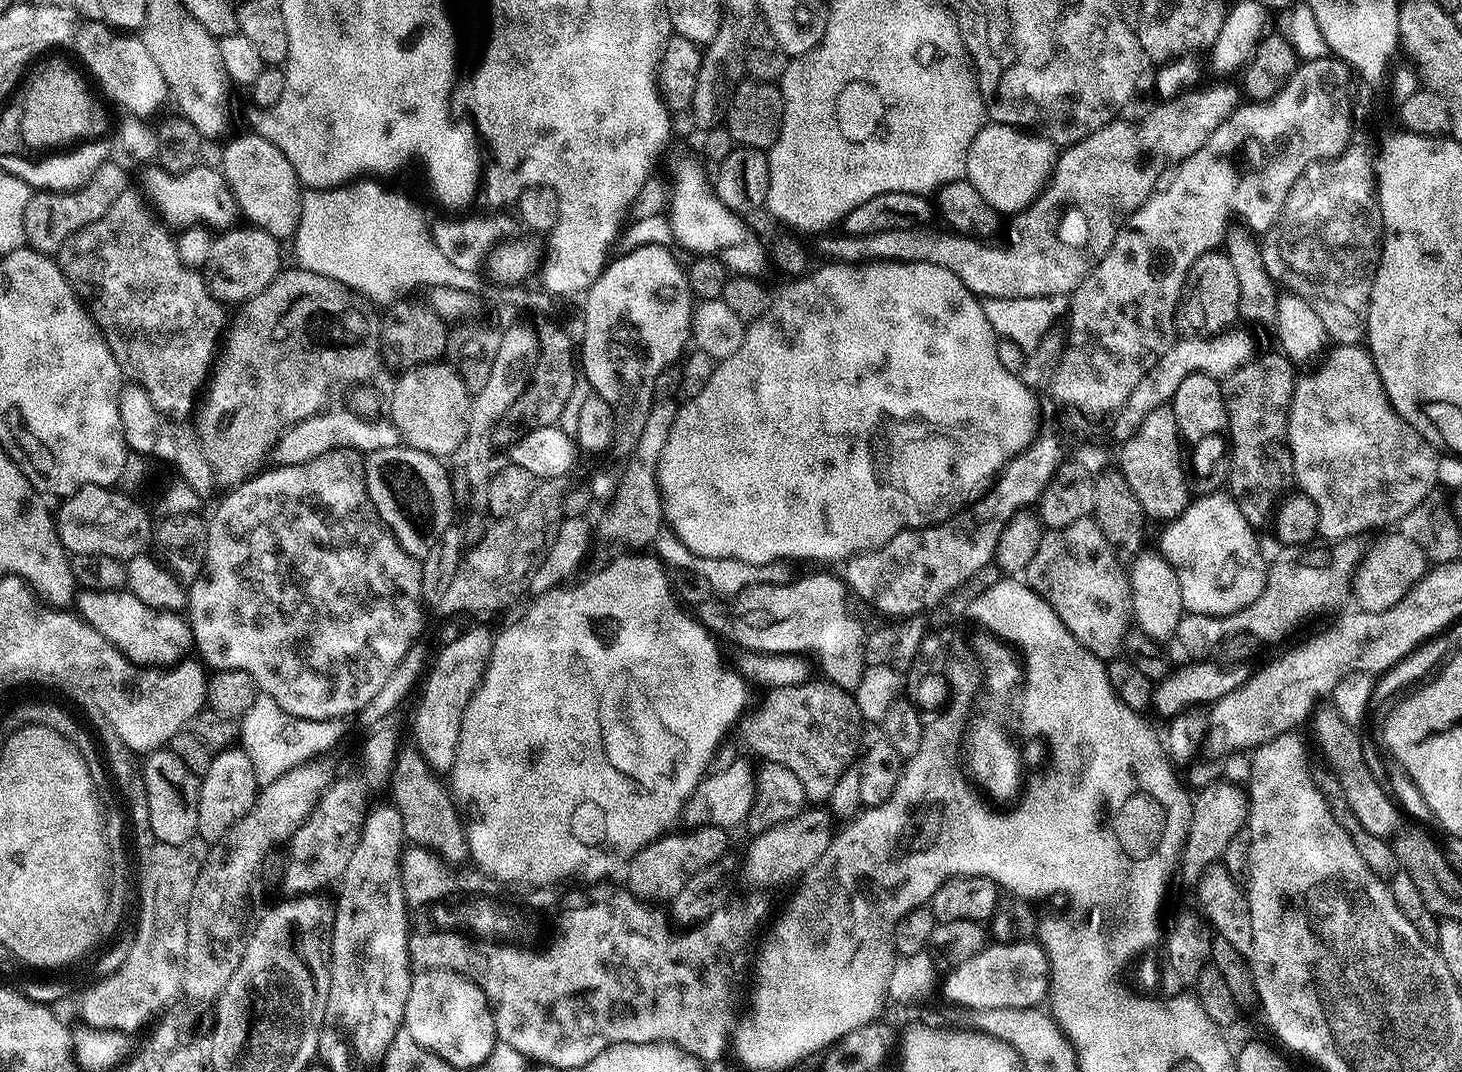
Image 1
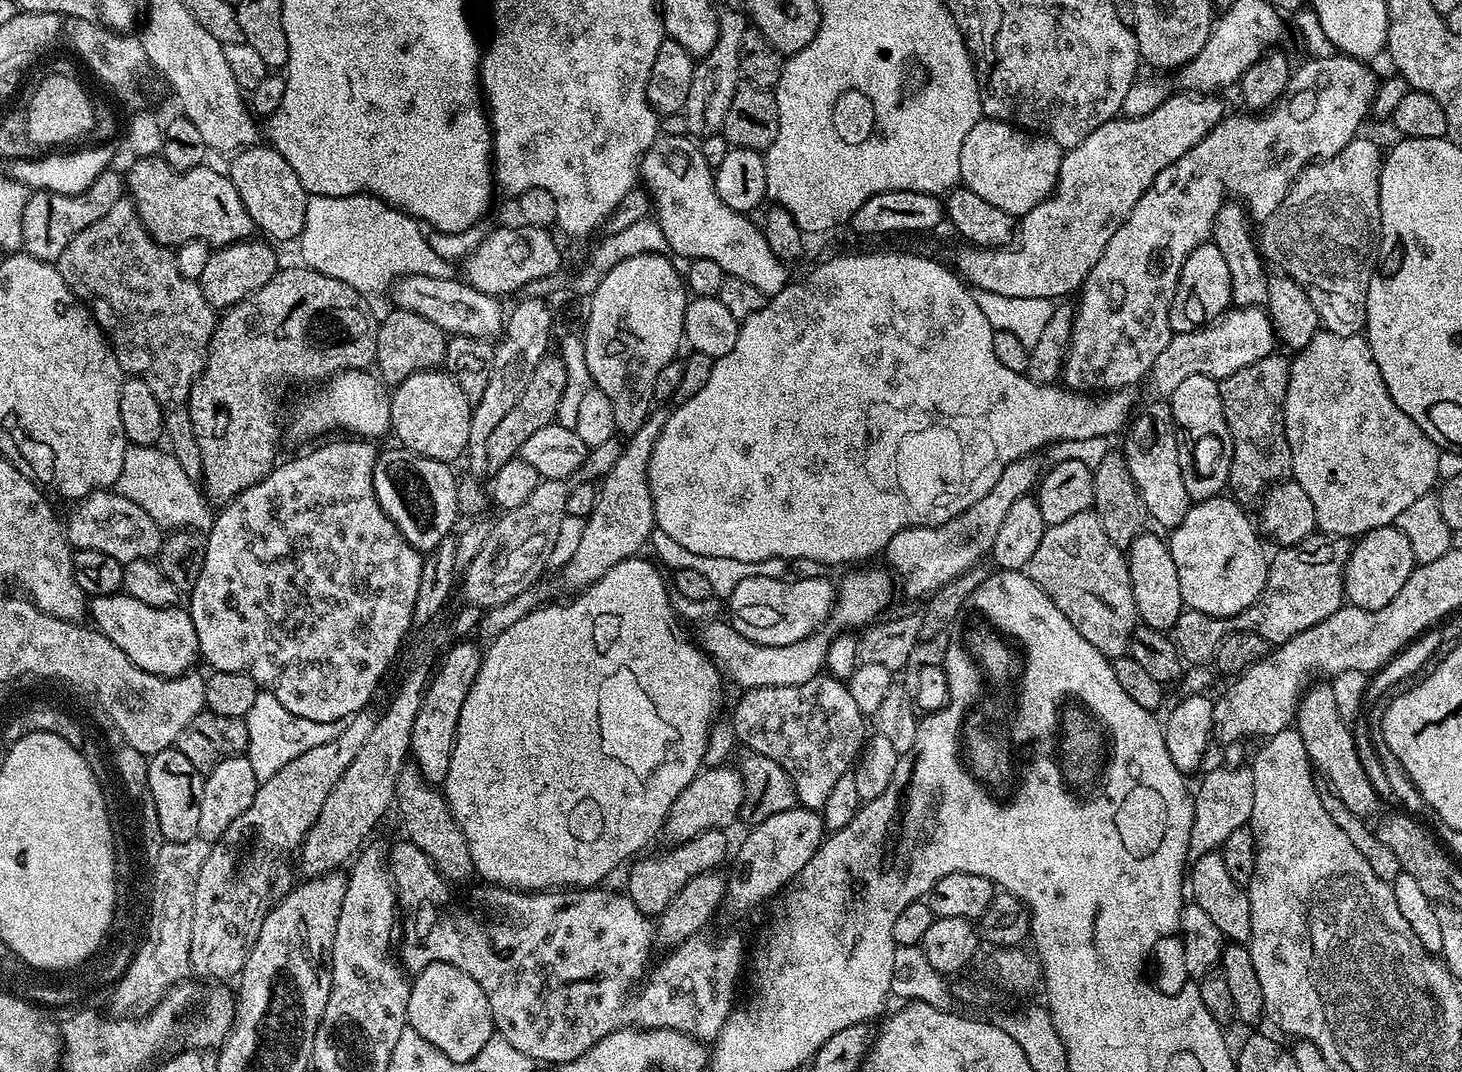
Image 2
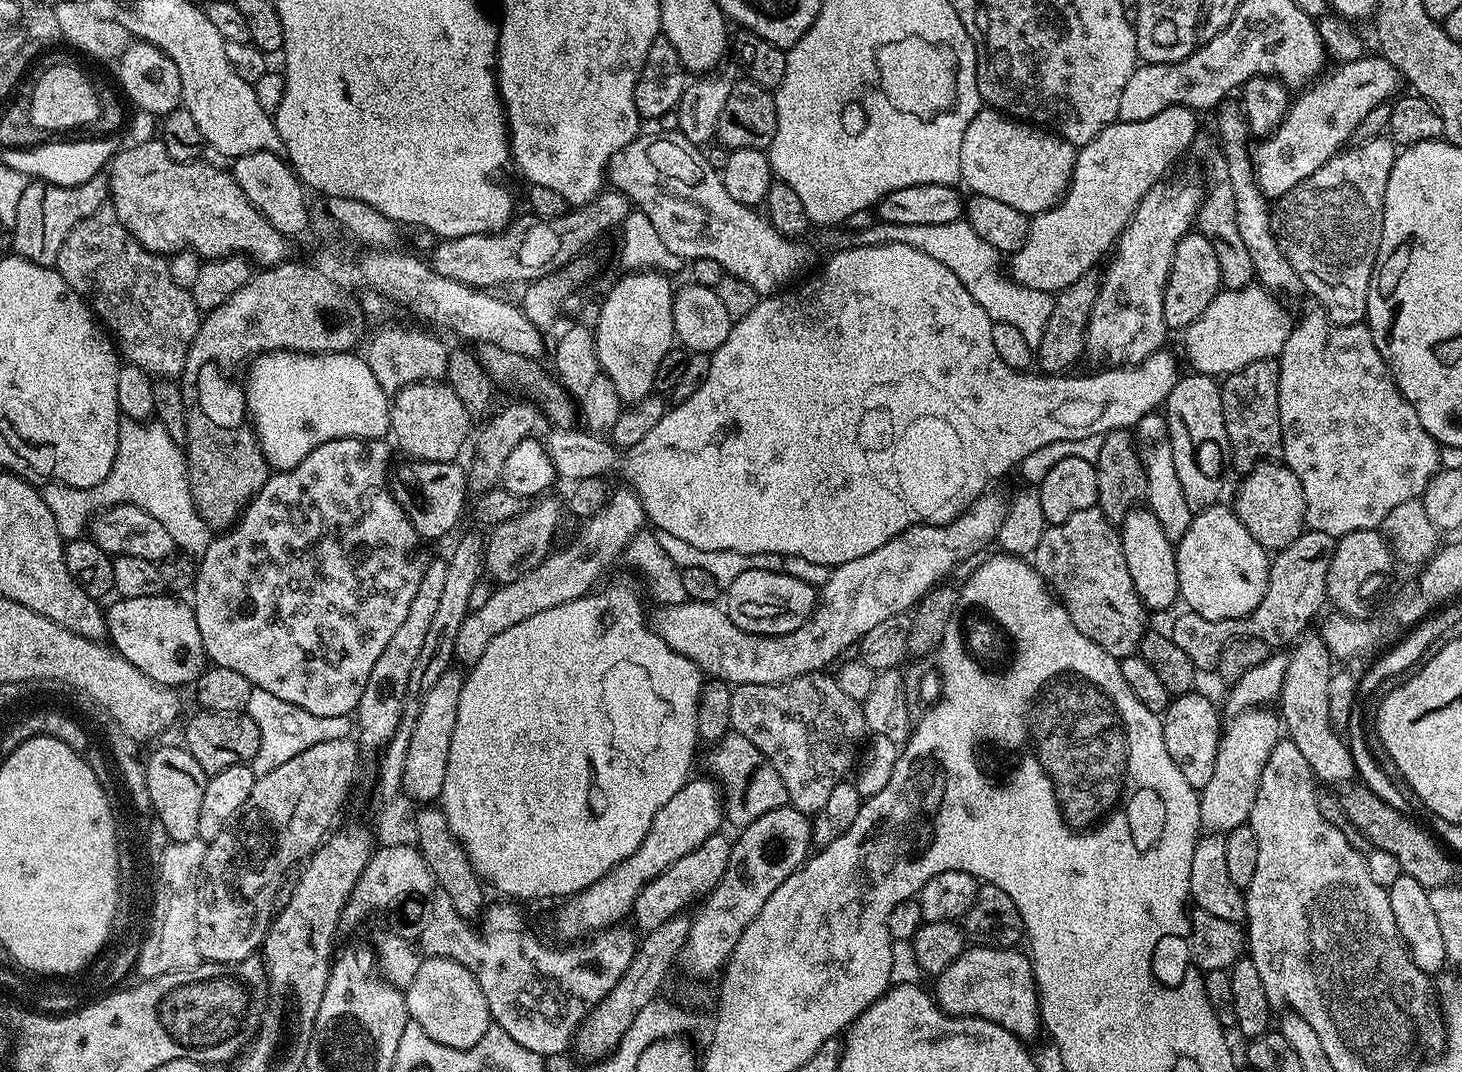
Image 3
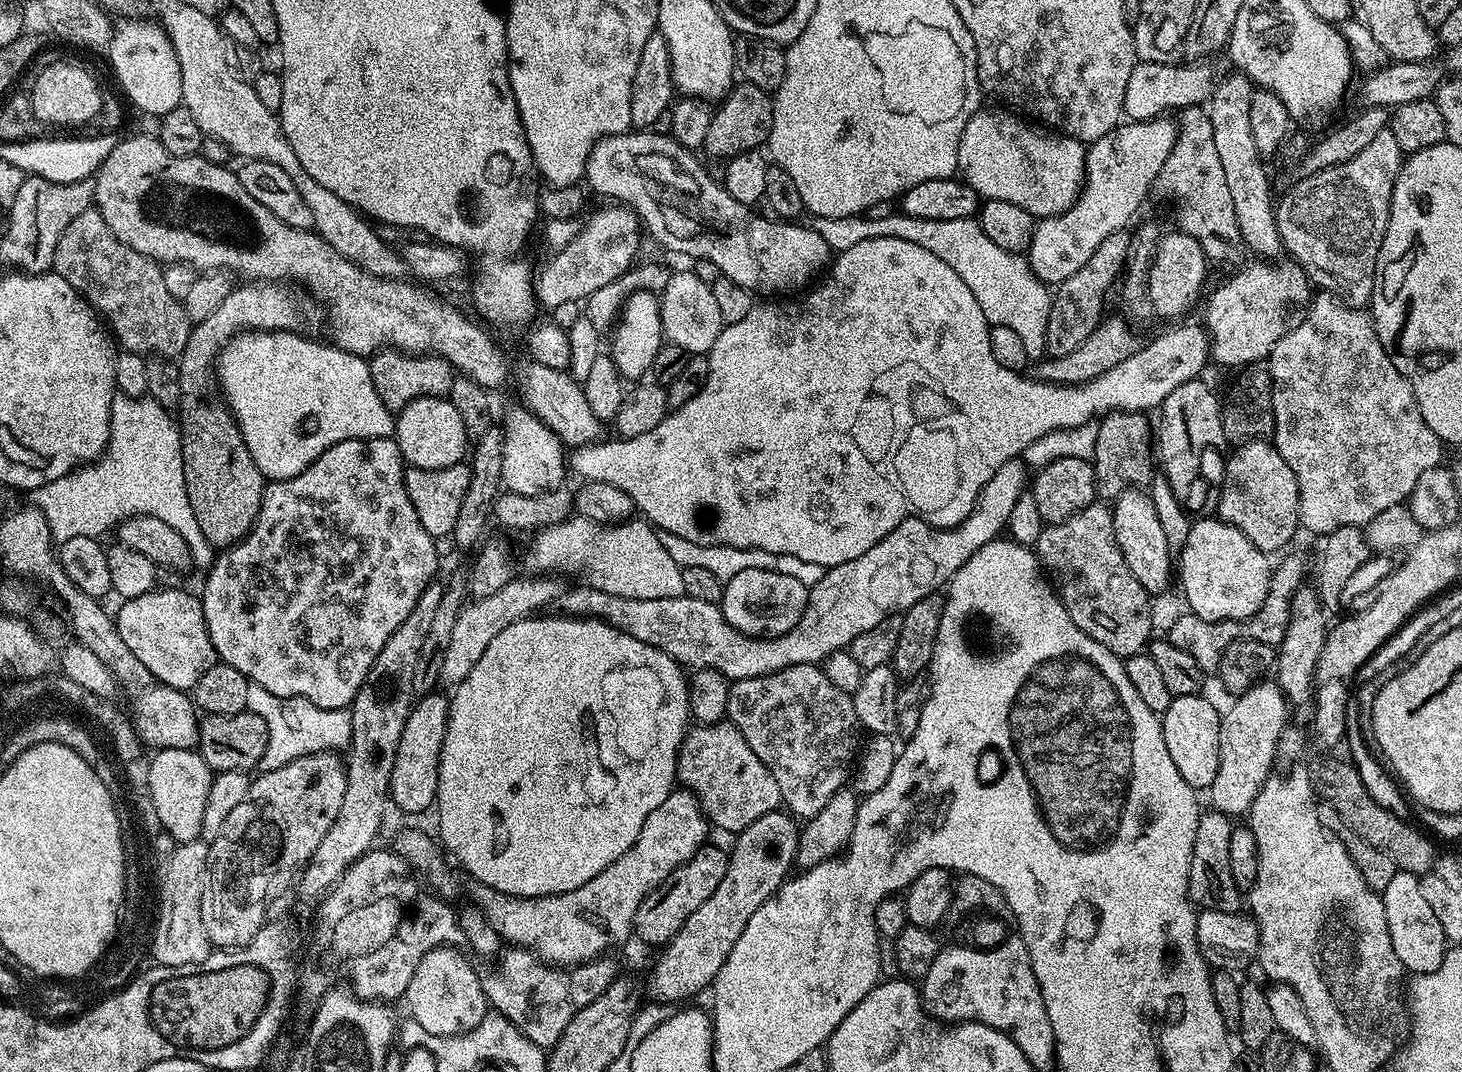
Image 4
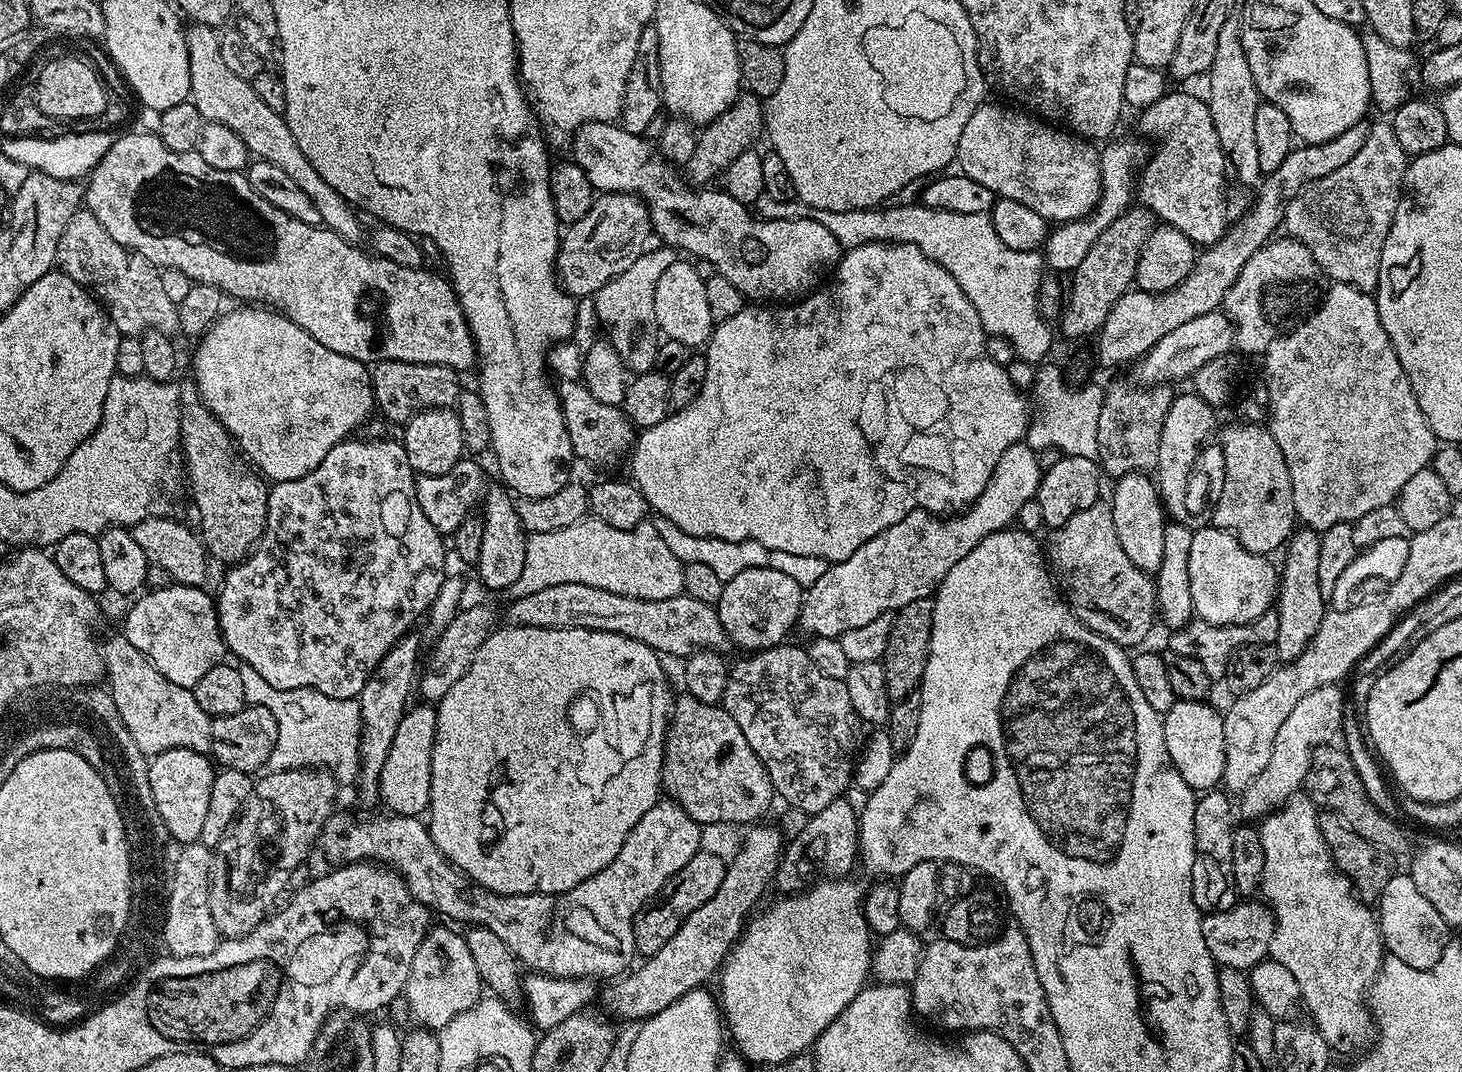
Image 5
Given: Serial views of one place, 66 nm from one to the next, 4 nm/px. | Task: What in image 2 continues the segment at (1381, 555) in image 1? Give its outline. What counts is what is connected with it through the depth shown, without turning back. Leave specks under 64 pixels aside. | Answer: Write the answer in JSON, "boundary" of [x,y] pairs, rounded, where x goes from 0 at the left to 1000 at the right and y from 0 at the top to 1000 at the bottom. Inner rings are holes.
{"boundary":[[[949,489],[933,497],[924,508],[922,522],[919,525],[919,555],[921,563],[932,569],[945,569],[945,565],[948,565],[948,562],[951,562],[951,558],[953,558],[953,554],[962,547],[962,539],[964,539],[968,529],[969,525],[967,513],[964,513],[964,502],[962,502],[958,493]]]}

